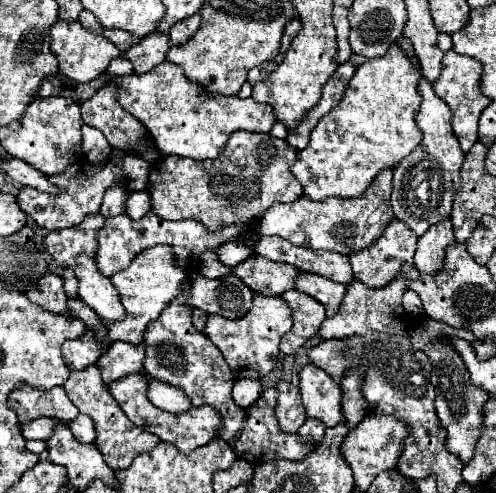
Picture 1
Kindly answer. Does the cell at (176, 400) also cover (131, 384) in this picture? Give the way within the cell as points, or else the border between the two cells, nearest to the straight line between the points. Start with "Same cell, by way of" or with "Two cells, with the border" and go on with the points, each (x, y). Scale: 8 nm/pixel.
Two cells, with the border (145, 374), (147, 398), (159, 410), (180, 414), (192, 407)

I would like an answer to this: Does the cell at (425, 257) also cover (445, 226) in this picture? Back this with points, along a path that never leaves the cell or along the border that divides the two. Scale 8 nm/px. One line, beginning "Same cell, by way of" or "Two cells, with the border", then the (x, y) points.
Same cell, by way of (438, 242)

